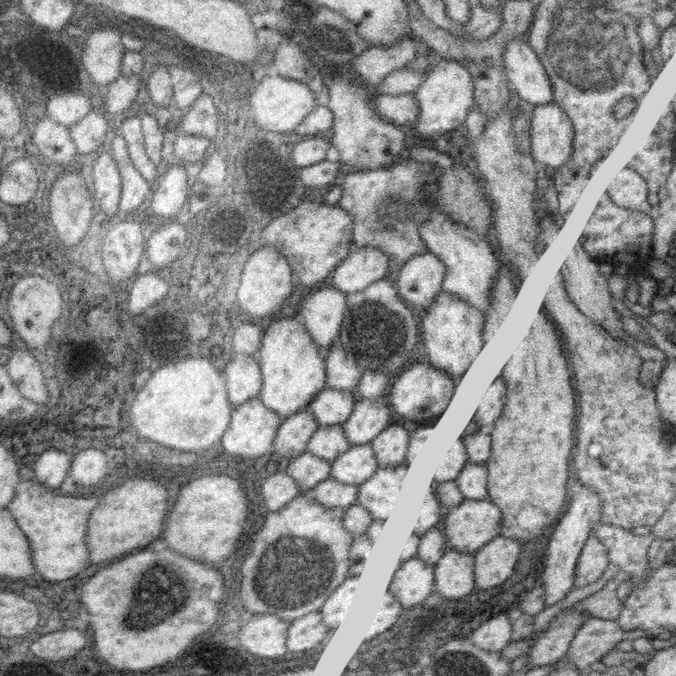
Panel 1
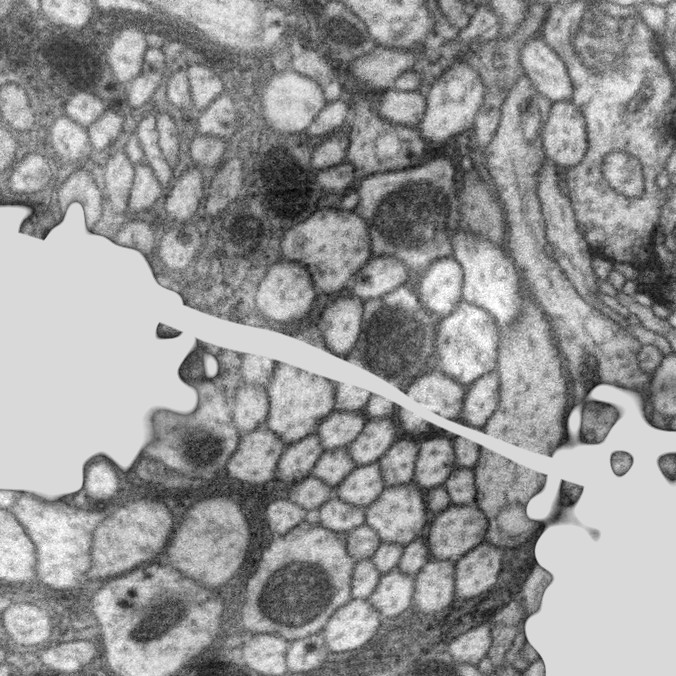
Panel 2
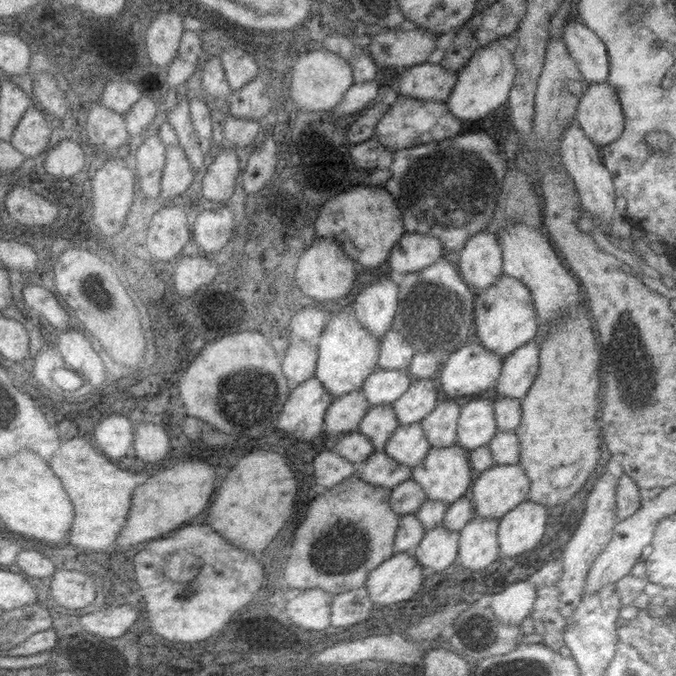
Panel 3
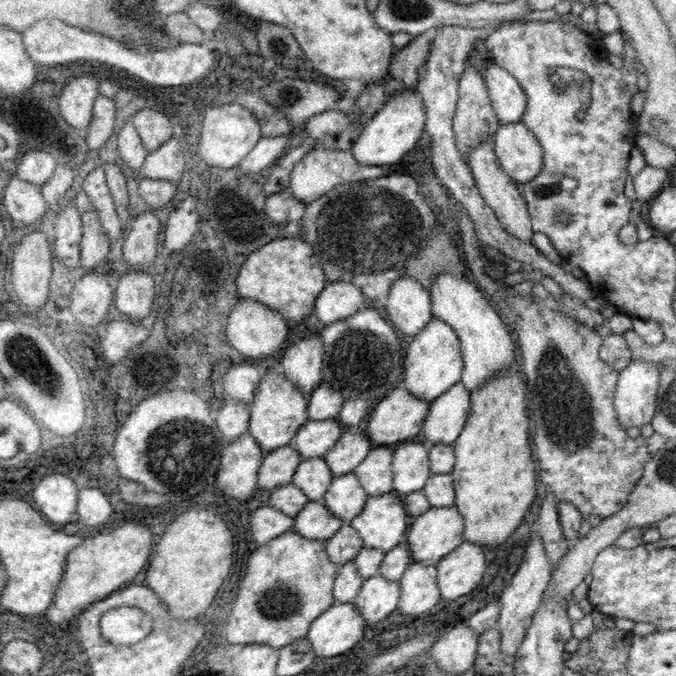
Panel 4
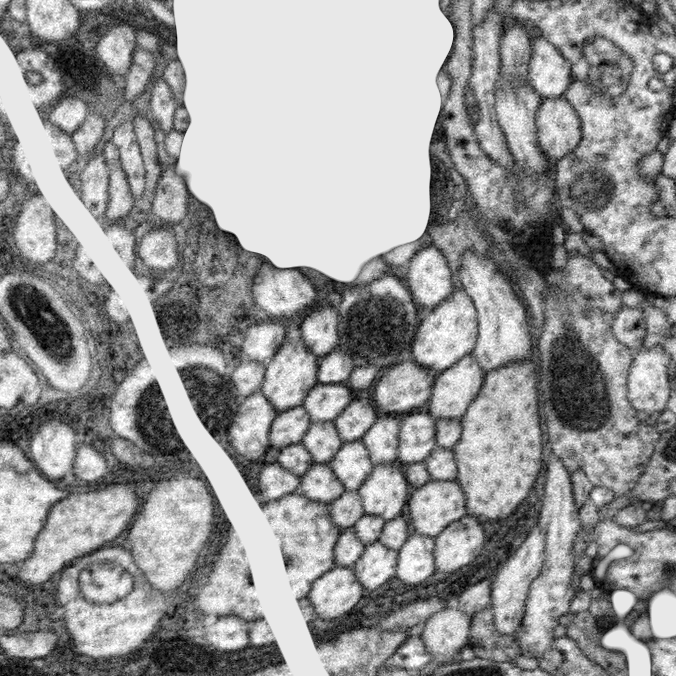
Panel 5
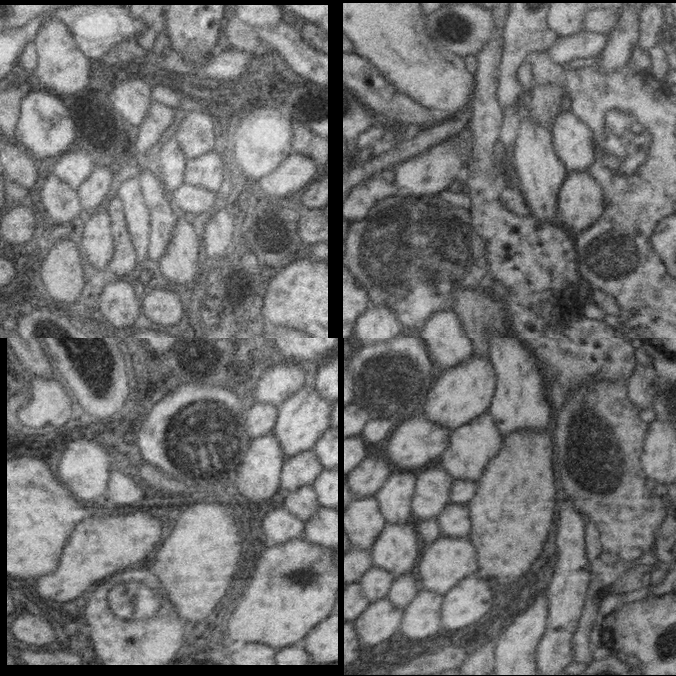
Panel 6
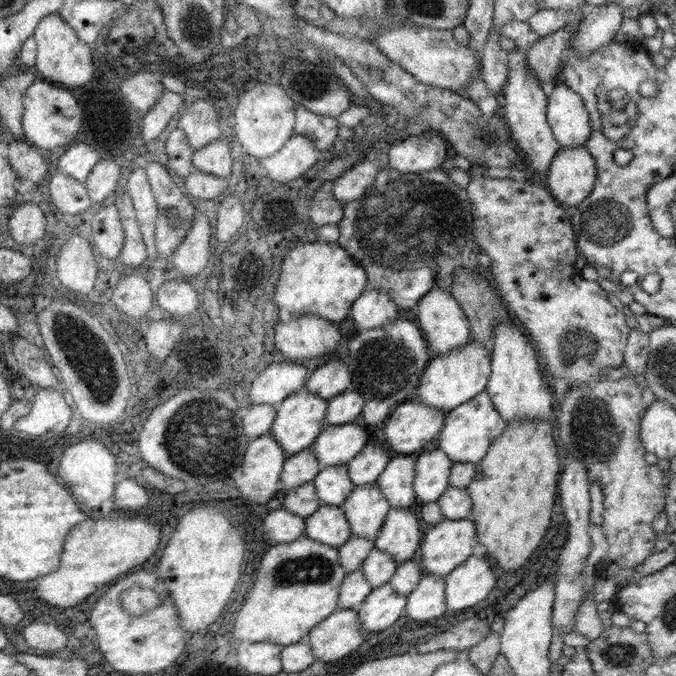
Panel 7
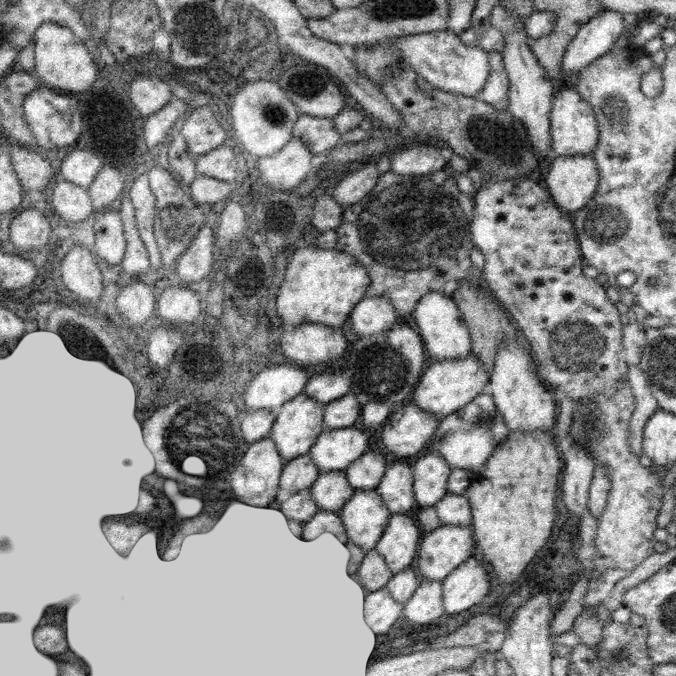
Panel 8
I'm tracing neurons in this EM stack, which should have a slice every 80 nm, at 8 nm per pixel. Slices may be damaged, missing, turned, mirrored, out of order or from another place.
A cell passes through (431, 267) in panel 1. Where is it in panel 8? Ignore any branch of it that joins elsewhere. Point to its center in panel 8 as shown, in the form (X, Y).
(444, 333)

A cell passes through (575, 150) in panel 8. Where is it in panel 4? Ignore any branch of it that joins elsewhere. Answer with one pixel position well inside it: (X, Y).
(507, 100)

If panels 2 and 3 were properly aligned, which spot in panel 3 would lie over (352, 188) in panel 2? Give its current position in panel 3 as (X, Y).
(389, 160)

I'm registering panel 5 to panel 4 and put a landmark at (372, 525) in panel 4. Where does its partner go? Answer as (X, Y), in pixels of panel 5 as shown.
(377, 489)

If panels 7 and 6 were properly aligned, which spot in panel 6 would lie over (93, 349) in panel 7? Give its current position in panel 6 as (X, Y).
(97, 347)

